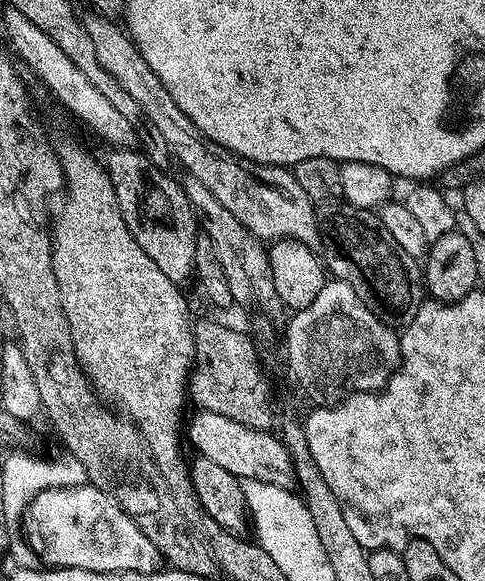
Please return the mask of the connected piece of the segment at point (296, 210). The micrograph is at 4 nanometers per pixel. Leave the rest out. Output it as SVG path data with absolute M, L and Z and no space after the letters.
M102 16L91 17L85 17L83 24L86 32L90 32L90 40L94 44L94 53L98 55L98 62L102 64L102 68L106 68L106 72L110 72L110 76L114 76L114 80L118 80L118 84L122 84L122 88L126 88L126 92L130 92L130 96L136 101L138 108L142 108L142 112L150 119L150 124L154 124L154 128L158 128L158 132L162 132L169 151L174 155L177 163L181 162L185 166L183 169L187 174L202 180L202 185L232 215L238 216L240 223L254 237L261 240L293 238L307 246L319 243L320 233L316 227L317 207L312 198L306 196L306 192L302 192L302 187L299 186L298 180L294 180L291 169L282 166L267 166L261 162L251 162L238 157L237 154L226 148L222 148L222 144L205 138L204 133L194 124L194 120L190 120L190 116L186 116L186 112L182 112L182 108L178 108L174 96L170 96L170 92L166 92L162 80L158 80L158 76L154 76L150 64L146 64L146 60L140 54L140 49L133 44L128 32L121 25L120 27L115 26L112 23L115 21L107 20Z

